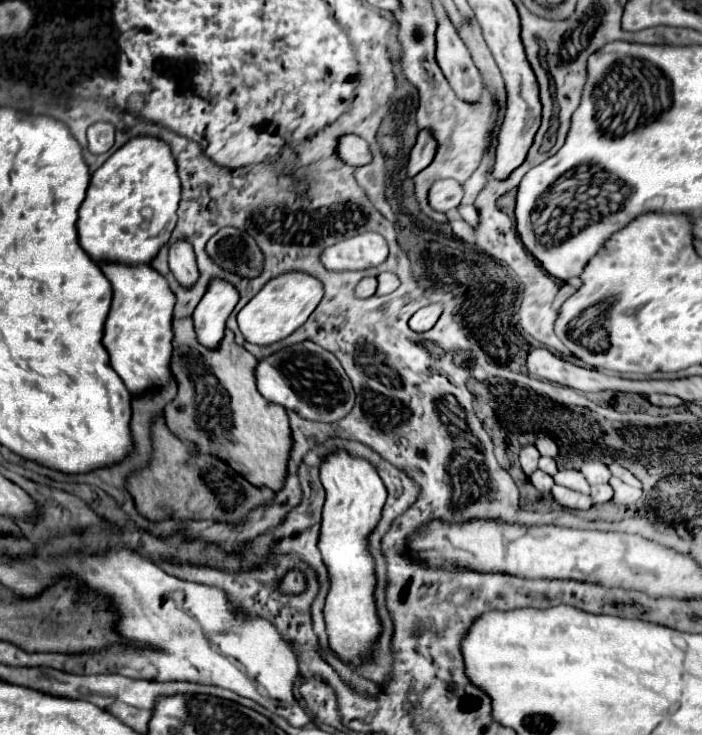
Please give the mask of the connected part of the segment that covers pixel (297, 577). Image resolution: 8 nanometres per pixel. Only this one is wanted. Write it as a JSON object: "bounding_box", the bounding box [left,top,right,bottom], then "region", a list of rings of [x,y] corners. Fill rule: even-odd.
{"bounding_box":[279,567,307,595],"region":[[[293,567],[289,569],[283,579],[279,581],[279,591],[285,595],[301,595],[307,589],[307,581],[305,581],[305,571],[301,567]]]}

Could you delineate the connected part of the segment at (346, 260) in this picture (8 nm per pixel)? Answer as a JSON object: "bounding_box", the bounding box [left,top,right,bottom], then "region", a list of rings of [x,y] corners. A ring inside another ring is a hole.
{"bounding_box":[321,231,389,271],"region":[[[367,231],[333,247],[327,247],[321,255],[321,261],[331,271],[355,271],[377,267],[387,259],[387,255],[389,247],[385,239],[373,231]]]}

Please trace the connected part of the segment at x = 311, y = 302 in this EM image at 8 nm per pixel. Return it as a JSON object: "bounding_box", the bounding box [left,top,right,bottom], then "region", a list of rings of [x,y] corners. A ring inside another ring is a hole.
{"bounding_box":[237,271,325,345],"region":[[[293,271],[293,273],[277,275],[269,283],[265,283],[265,287],[237,313],[239,331],[249,343],[257,343],[257,345],[269,345],[281,341],[307,321],[307,317],[319,305],[323,293],[325,293],[323,283],[309,273]]]}

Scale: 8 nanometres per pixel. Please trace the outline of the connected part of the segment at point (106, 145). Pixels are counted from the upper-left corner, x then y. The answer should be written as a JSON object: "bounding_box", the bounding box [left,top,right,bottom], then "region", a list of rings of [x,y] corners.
{"bounding_box":[87,121,115,153],"region":[[[97,121],[87,129],[87,141],[89,141],[89,151],[91,153],[105,153],[111,149],[113,141],[115,141],[115,133],[113,133],[113,125],[105,123],[105,121]]]}

